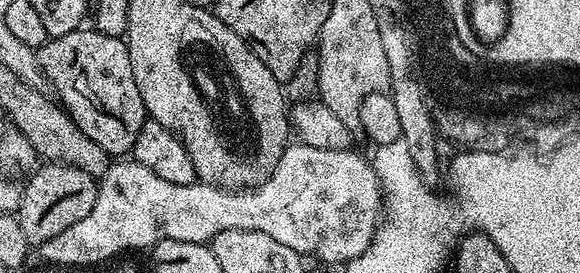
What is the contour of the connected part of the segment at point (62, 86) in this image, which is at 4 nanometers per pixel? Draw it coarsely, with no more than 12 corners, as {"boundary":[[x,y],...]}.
{"boundary":[[92,26],[36,49],[49,88],[109,157],[147,119],[128,43]]}

